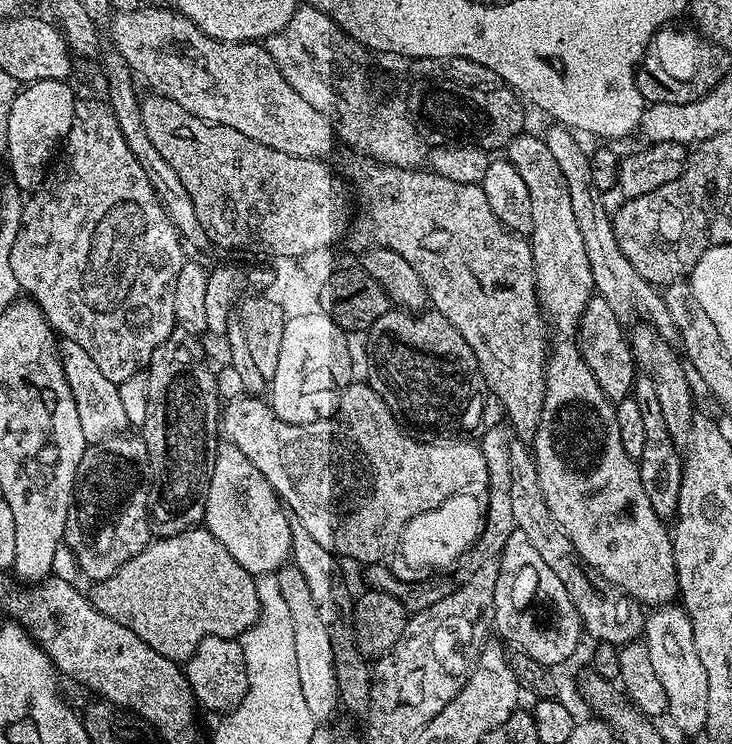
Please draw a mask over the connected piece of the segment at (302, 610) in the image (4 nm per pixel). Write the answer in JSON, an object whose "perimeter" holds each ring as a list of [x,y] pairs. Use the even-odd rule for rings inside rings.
{"perimeter":[[[284,566],[275,575],[294,622],[294,658],[304,701],[317,722],[331,721],[328,719],[335,714],[336,708],[338,712],[341,702],[338,678],[334,678],[334,650],[330,647],[330,634],[326,626],[318,622],[318,610],[314,607],[314,598],[310,598],[310,586],[306,586],[306,578],[302,578],[302,570],[295,566]]]}

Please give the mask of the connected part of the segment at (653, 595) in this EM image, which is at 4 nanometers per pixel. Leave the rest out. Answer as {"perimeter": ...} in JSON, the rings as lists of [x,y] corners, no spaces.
{"perimeter":[[[521,134],[508,143],[506,159],[514,166],[514,170],[518,170],[518,174],[522,177],[522,182],[526,182],[526,191],[530,194],[530,218],[532,219],[530,243],[532,246],[532,257],[534,258],[536,297],[540,303],[540,311],[544,313],[547,327],[550,329],[548,369],[544,372],[544,405],[542,406],[542,414],[538,418],[536,437],[530,442],[530,451],[536,458],[538,483],[542,486],[542,498],[546,498],[546,506],[550,506],[550,514],[554,514],[558,526],[562,526],[562,530],[566,530],[566,534],[570,538],[576,553],[591,568],[598,570],[598,574],[602,574],[602,578],[606,578],[606,582],[610,582],[616,588],[621,588],[626,595],[631,596],[641,606],[671,604],[677,599],[680,587],[678,586],[676,567],[674,566],[674,550],[672,549],[672,534],[669,525],[664,525],[667,523],[656,513],[654,506],[650,506],[650,498],[646,498],[646,490],[640,481],[640,469],[637,461],[629,456],[628,451],[624,448],[624,443],[620,437],[618,418],[616,417],[616,404],[609,400],[606,393],[602,390],[602,386],[598,386],[598,378],[594,378],[594,374],[586,366],[586,362],[582,358],[580,347],[576,345],[576,327],[580,325],[582,310],[586,310],[586,302],[590,302],[590,298],[594,295],[594,289],[592,286],[592,275],[590,274],[590,258],[586,258],[586,246],[582,243],[582,234],[578,230],[578,221],[574,219],[574,209],[572,203],[570,203],[570,190],[566,190],[566,178],[562,178],[562,170],[558,170],[558,161],[551,156],[550,146],[546,146],[546,142],[539,135],[528,135]]]}

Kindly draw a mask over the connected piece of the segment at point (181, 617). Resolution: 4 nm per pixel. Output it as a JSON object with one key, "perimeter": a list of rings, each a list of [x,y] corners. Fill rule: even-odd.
{"perimeter":[[[204,526],[188,528],[177,536],[153,539],[113,576],[95,581],[91,587],[86,595],[99,612],[106,614],[106,618],[114,618],[114,622],[122,622],[122,626],[134,630],[146,646],[177,662],[187,662],[194,650],[198,650],[198,642],[207,636],[240,637],[247,628],[254,626],[260,613],[254,576],[244,570]]]}

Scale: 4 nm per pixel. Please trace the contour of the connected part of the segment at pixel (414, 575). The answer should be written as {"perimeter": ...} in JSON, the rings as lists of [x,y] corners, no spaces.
{"perimeter":[[[488,484],[472,486],[472,500],[458,500],[448,504],[442,510],[430,510],[424,514],[416,514],[412,524],[400,528],[400,556],[404,560],[404,570],[396,577],[407,584],[416,586],[427,576],[439,577],[459,556],[467,557],[472,545],[484,528],[484,515],[488,509]]]}

